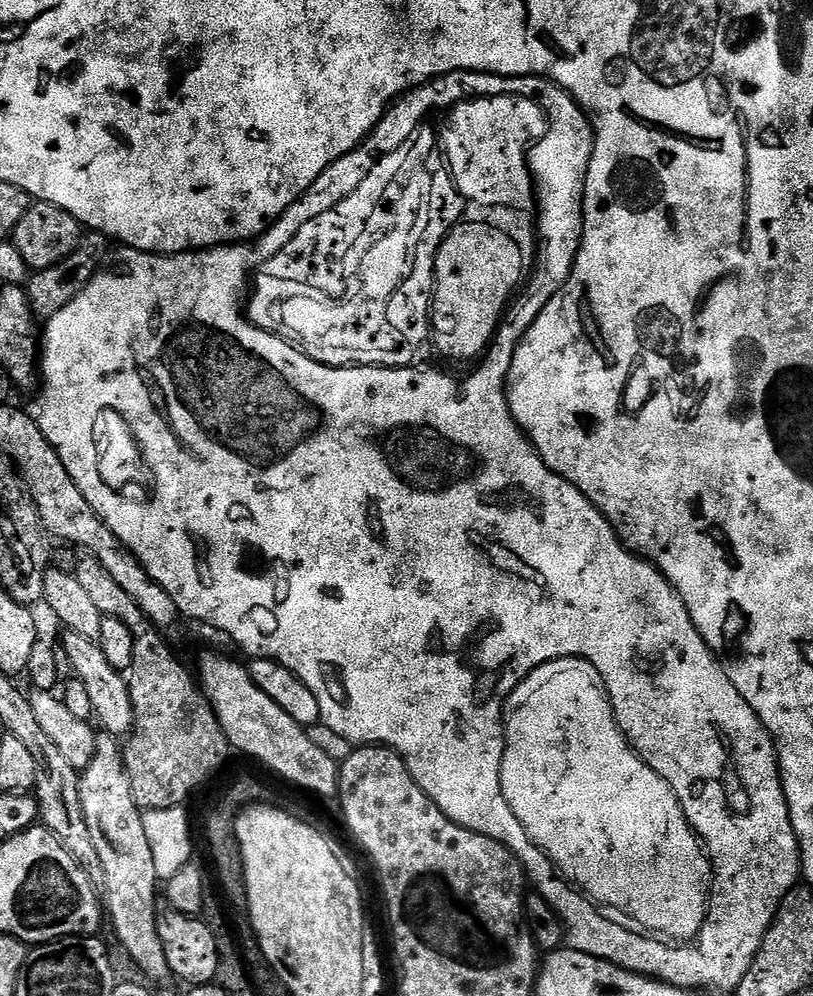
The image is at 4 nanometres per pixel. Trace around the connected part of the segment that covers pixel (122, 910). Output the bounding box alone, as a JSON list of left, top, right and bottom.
[79,732,172,979]

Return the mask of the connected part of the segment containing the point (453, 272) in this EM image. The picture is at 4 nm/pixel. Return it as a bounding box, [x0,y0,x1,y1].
[430,222,523,360]

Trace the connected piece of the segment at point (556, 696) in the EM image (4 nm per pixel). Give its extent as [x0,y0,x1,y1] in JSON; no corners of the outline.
[500,656,720,948]

